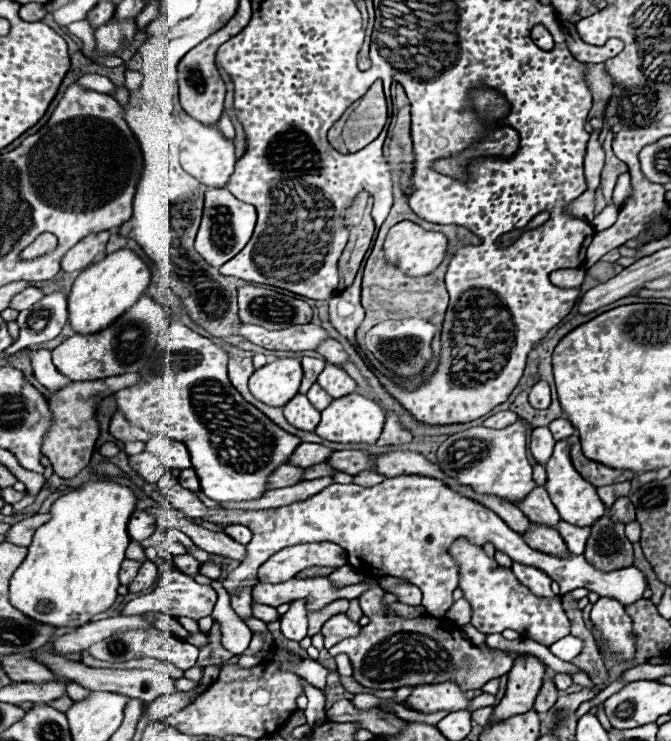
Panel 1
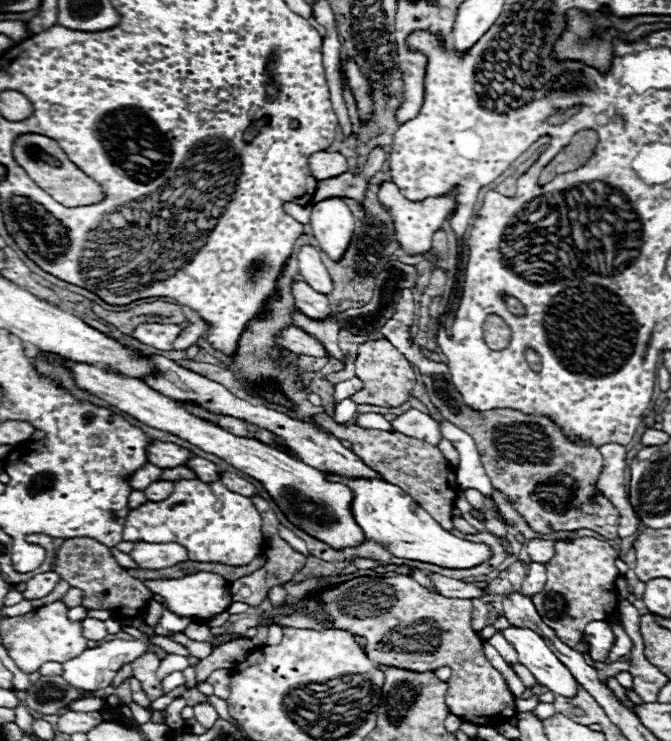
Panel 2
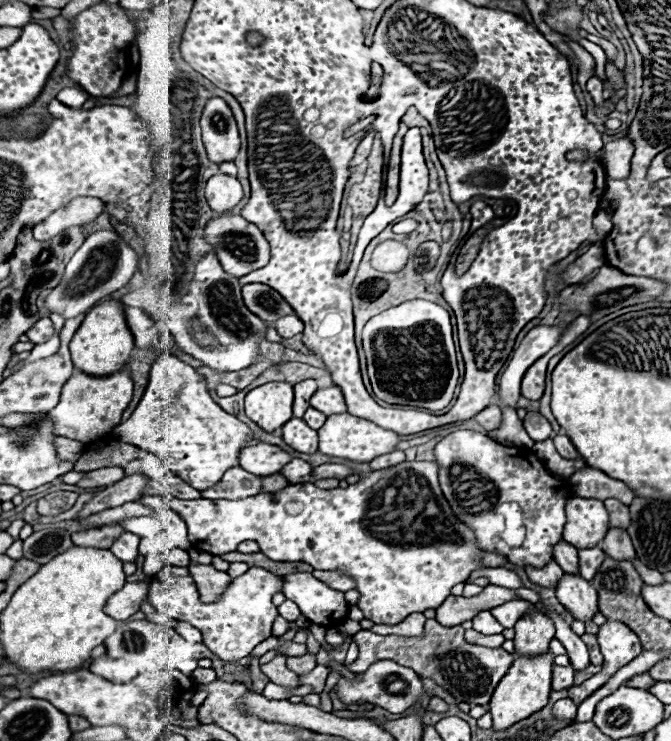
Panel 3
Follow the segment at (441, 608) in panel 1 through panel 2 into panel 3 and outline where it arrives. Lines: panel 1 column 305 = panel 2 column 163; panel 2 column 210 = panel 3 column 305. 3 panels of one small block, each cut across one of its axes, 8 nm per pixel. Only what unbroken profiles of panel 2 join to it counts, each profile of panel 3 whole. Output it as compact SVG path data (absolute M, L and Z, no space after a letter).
M402 462L400 466L392 466L392 470L382 470L380 480L366 490L358 490L356 484L322 490L312 482L304 482L290 484L280 492L260 492L244 500L164 498L168 508L186 522L188 540L194 548L220 556L234 552L244 540L256 540L260 552L276 562L306 562L314 570L338 570L356 582L356 590L360 592L358 608L364 612L364 618L374 624L398 624L414 612L438 608L450 596L454 584L466 582L474 568L482 568L474 560L480 554L474 532L452 514L438 486L436 470L436 462Z

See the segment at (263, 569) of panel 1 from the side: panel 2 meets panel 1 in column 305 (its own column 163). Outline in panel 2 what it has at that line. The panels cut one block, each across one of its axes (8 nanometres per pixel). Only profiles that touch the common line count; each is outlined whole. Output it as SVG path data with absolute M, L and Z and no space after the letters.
M140 542L140 544L134 544L134 550L130 552L130 556L140 564L140 568L146 568L146 570L160 570L176 562L188 560L186 548L176 542L168 542L168 544Z

